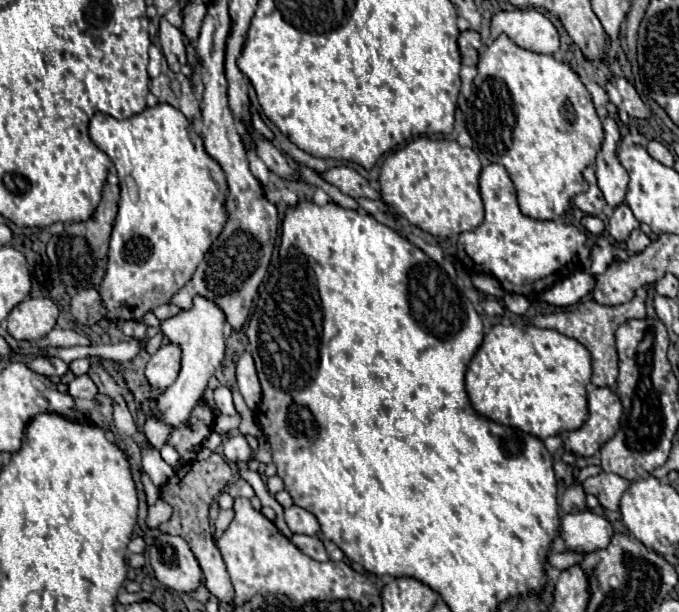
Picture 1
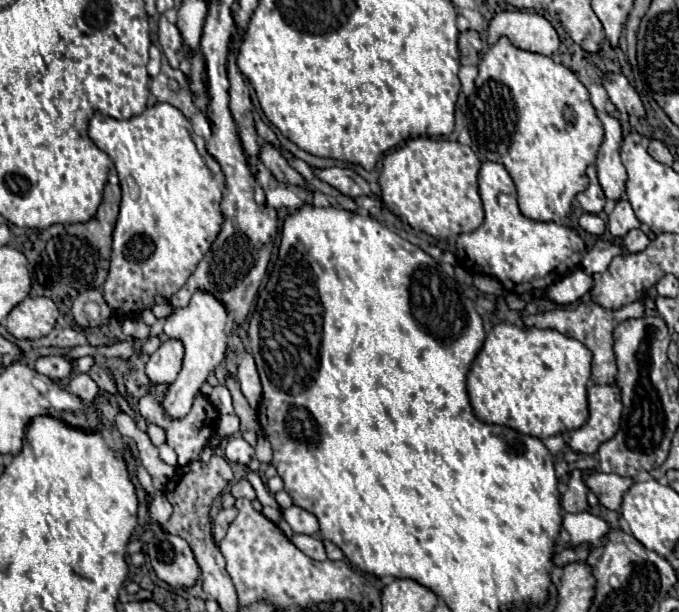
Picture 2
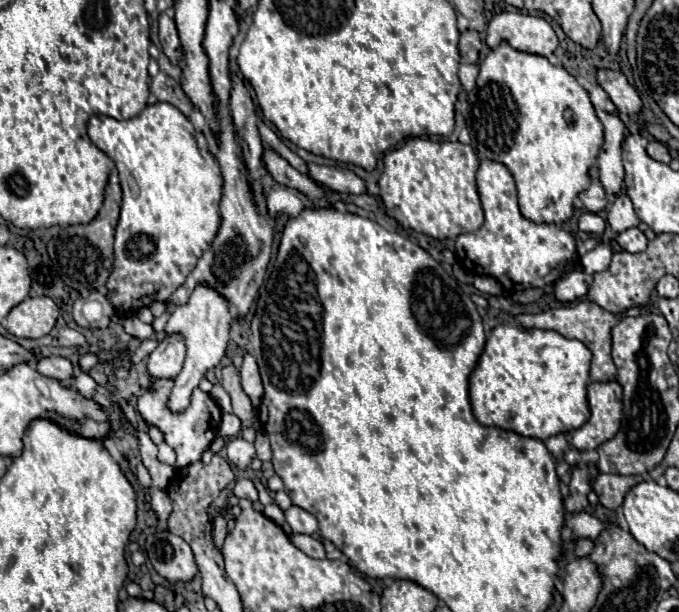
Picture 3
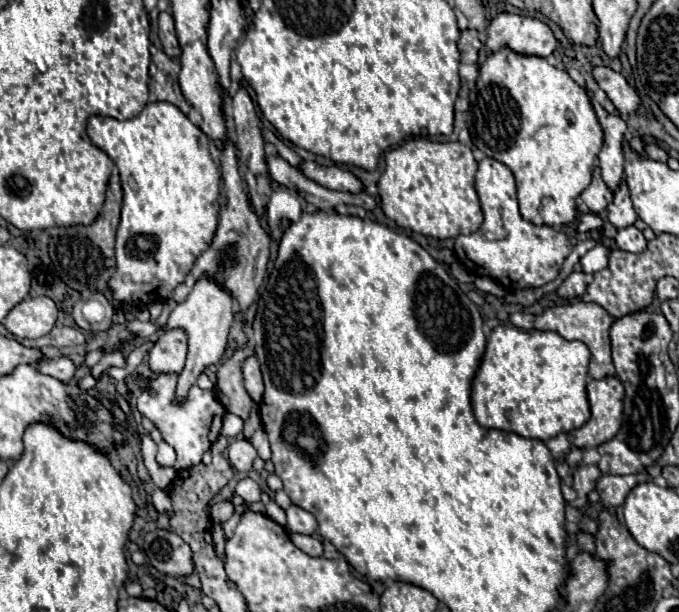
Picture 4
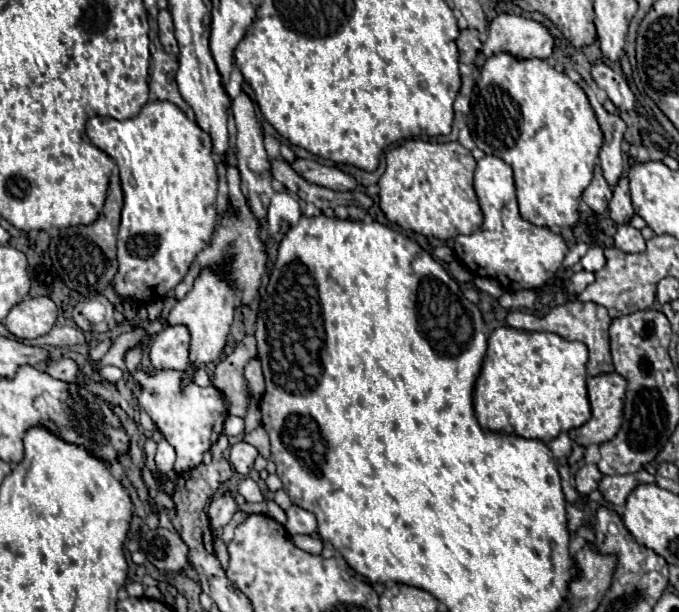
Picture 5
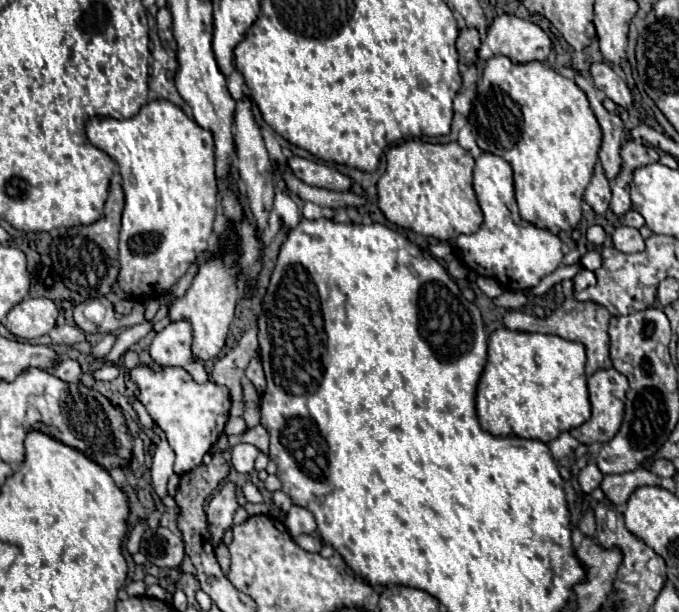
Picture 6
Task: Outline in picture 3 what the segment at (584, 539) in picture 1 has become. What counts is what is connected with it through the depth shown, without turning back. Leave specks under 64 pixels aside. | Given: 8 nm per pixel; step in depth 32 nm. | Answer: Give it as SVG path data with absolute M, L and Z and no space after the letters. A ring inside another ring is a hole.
M586 512L572 516L572 520L568 520L568 526L572 528L574 538L586 536L586 538L592 538L592 540L596 540L596 536L600 534L600 528L604 528L604 524L598 518L594 518Z

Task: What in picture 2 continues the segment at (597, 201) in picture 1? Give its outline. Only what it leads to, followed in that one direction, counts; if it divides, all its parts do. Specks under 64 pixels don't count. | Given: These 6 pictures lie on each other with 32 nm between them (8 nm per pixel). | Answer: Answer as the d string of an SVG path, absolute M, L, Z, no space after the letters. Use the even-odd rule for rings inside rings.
M596 166L588 168L588 178L590 178L590 186L584 192L580 192L576 198L586 212L600 214L606 206L606 196L600 188L600 182L598 182L598 176L596 176Z

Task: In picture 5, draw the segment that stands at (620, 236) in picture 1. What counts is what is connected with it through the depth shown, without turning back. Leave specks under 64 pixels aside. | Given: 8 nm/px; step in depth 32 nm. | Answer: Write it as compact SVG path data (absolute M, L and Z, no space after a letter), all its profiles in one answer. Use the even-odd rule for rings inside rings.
M626 174L620 176L620 180L614 184L612 192L614 192L614 196L610 200L610 216L616 224L626 224L630 220L630 216L634 214L632 202L630 202L630 190L626 184Z

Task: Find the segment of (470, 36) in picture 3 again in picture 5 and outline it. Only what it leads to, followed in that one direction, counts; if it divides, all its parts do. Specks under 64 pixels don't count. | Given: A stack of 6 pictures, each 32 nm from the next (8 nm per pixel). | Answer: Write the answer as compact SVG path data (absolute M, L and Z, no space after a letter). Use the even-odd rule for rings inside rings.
M474 28L462 30L458 40L456 40L456 46L460 52L460 62L462 64L474 64L474 60L478 58L478 52L482 48L480 38L478 38L478 30L474 30Z

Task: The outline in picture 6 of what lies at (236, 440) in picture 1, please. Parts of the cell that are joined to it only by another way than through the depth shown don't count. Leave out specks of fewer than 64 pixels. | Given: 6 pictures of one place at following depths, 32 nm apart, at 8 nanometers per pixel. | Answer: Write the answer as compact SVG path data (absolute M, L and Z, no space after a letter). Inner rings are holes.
M238 442L236 446L232 446L232 466L238 470L238 472L250 472L254 470L254 460L258 456L258 448L252 446L252 444L242 444Z

